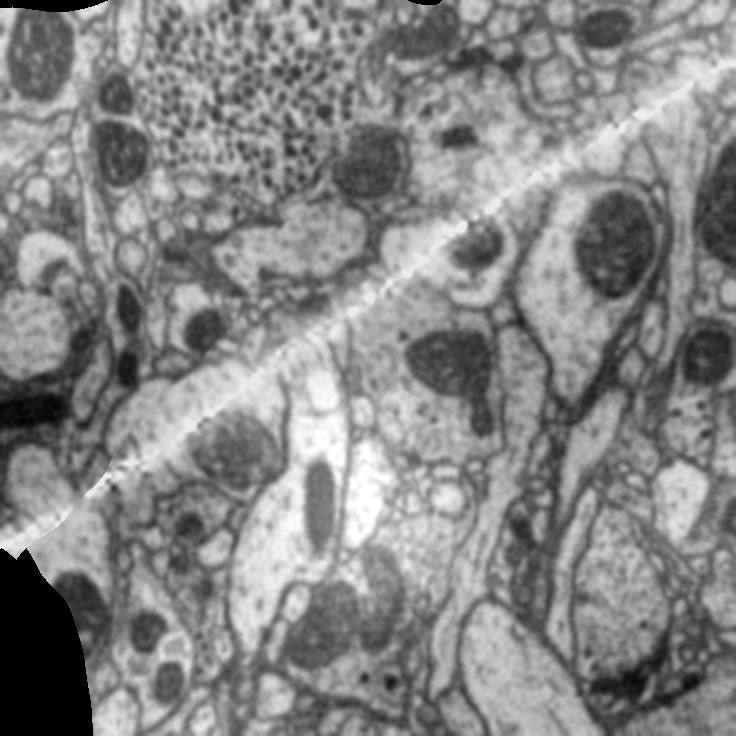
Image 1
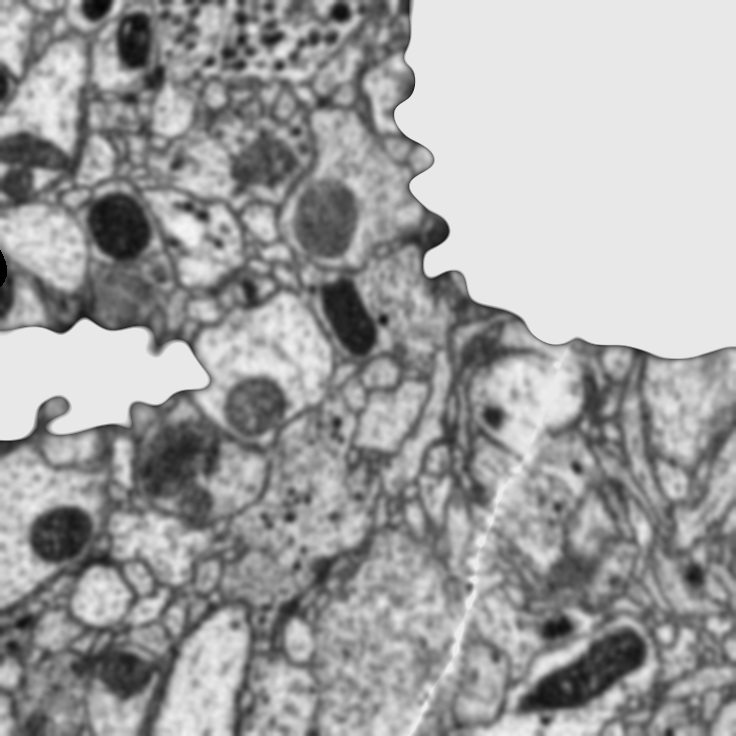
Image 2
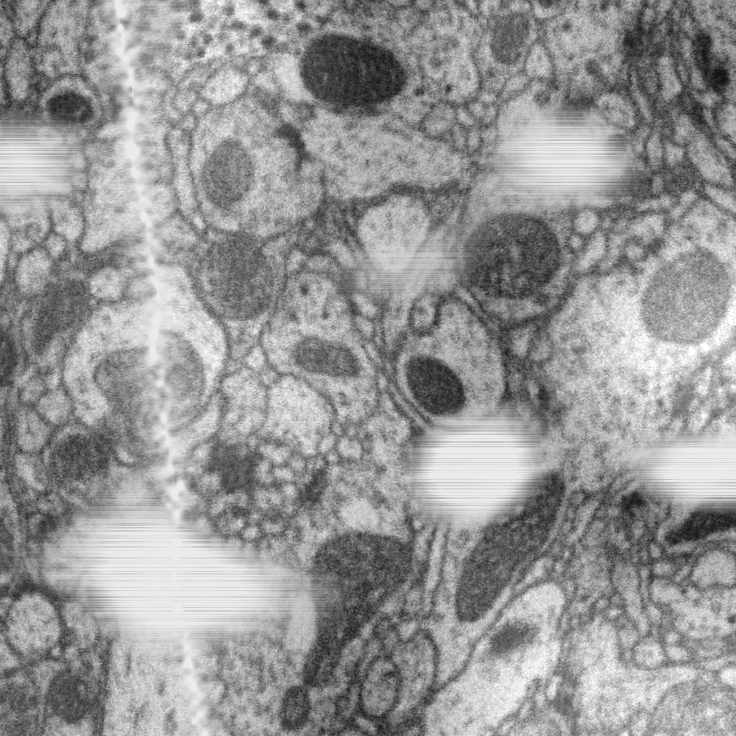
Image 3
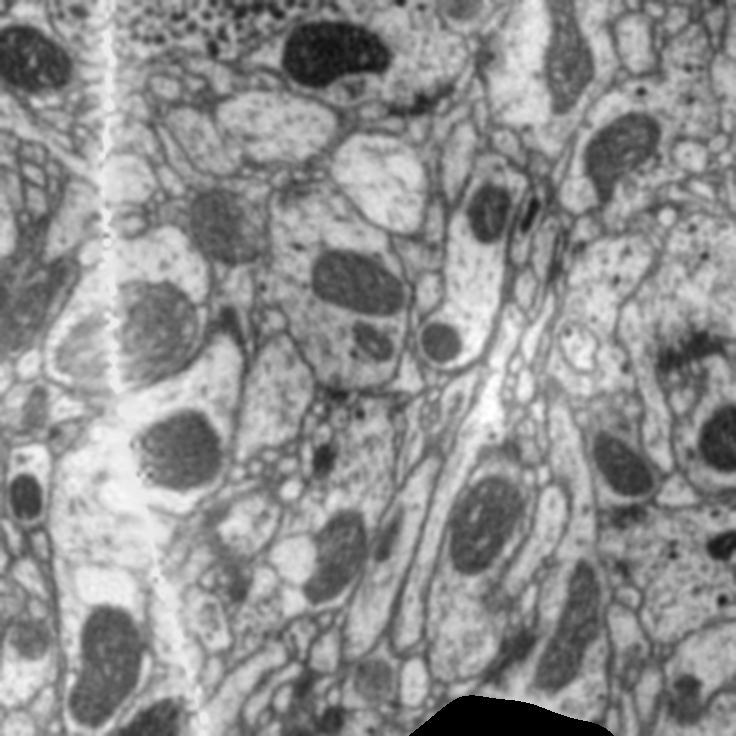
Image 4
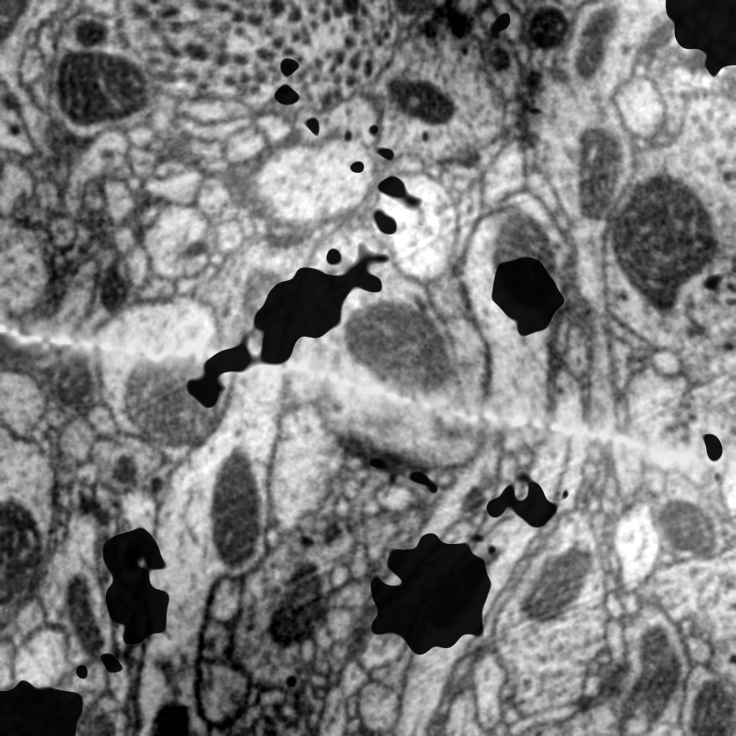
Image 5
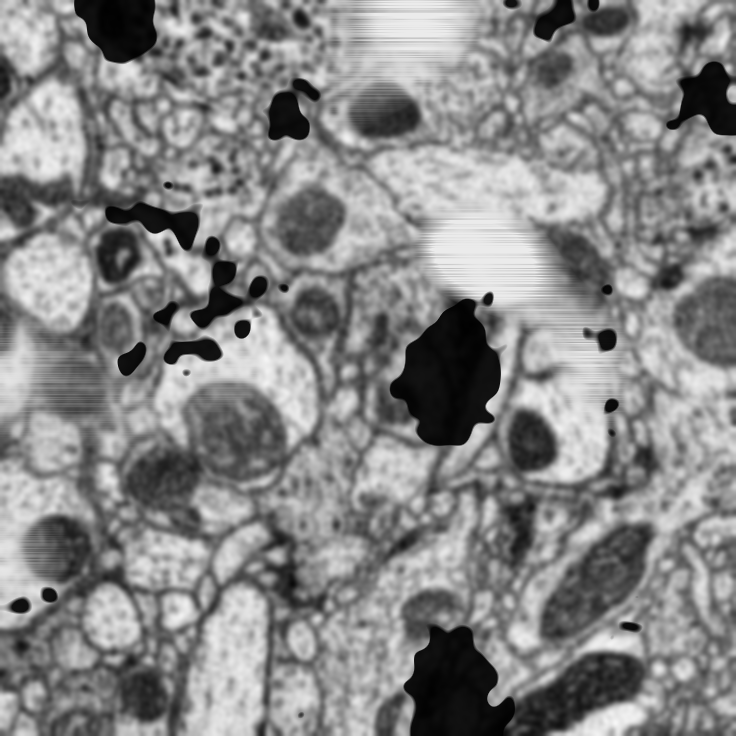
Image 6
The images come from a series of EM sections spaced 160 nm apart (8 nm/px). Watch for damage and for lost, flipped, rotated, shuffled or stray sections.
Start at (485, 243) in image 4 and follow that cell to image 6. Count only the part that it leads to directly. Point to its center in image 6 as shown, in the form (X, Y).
(562, 433)

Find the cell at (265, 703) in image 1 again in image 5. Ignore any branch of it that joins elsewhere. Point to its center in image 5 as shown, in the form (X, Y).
(224, 692)

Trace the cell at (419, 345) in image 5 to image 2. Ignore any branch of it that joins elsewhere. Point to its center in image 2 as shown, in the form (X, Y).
(379, 373)

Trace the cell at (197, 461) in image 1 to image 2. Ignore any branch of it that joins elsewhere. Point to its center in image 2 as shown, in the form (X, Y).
(264, 367)

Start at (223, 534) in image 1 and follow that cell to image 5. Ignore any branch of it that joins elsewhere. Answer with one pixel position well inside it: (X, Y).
(137, 519)

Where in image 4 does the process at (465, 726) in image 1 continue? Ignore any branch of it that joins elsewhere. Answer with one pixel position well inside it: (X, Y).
(326, 655)

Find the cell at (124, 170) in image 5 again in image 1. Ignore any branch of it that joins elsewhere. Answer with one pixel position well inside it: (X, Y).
(131, 216)

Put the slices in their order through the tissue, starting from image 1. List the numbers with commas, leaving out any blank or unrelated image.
1, 5, 4, 3, 6, 2

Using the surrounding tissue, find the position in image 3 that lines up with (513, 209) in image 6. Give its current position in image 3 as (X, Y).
(460, 188)

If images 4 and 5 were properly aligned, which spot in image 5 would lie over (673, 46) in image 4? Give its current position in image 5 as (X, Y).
(699, 122)

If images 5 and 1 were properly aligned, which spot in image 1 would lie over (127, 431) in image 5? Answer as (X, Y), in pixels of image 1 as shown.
(190, 481)

